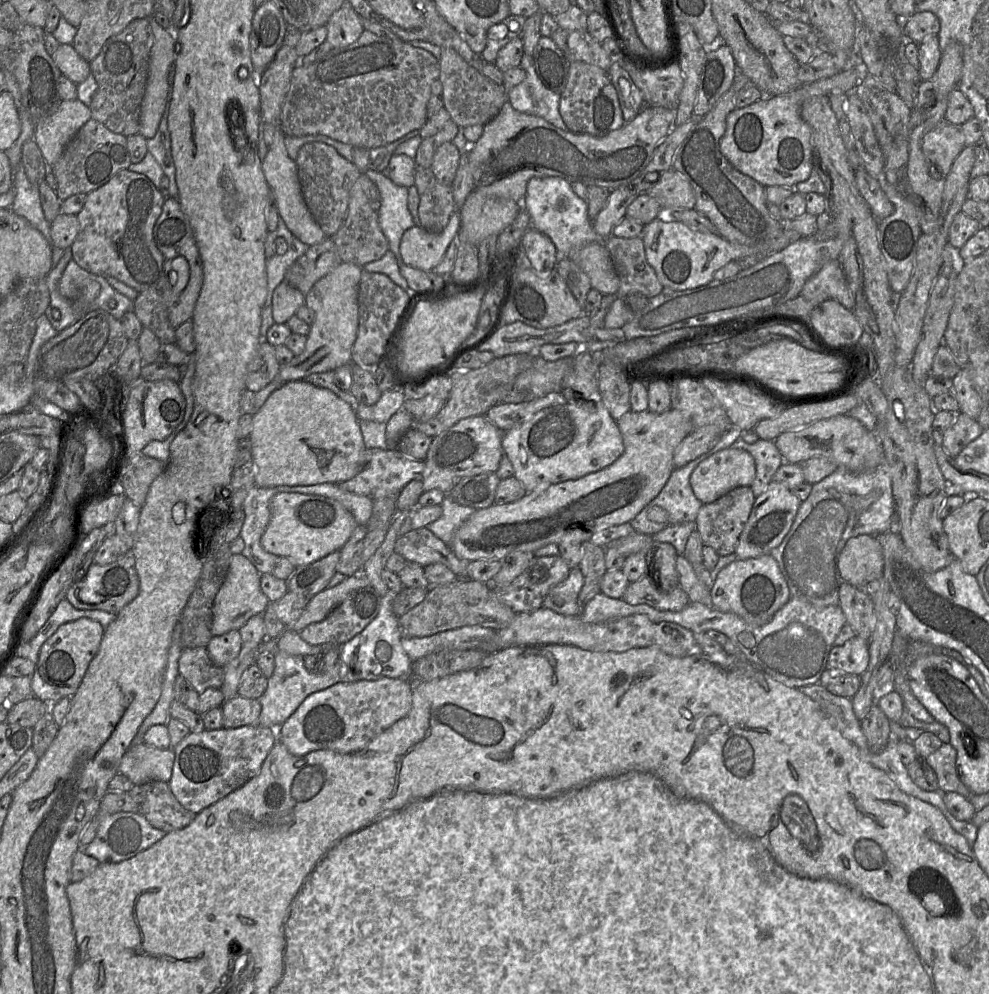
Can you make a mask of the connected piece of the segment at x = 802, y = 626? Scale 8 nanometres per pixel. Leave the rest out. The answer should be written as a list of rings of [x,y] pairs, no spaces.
[[[576,567],[570,570],[566,580],[552,587],[549,597],[555,602],[555,612],[579,616],[586,623],[603,623],[634,614],[644,614],[653,622],[674,622],[694,633],[717,630],[724,633],[750,662],[774,679],[794,688],[819,682],[827,668],[829,653],[835,646],[834,641],[847,623],[839,605],[818,607],[796,596],[792,596],[772,620],[764,625],[751,624],[736,614],[722,612],[713,606],[697,602],[691,602],[681,611],[661,611],[647,604],[630,605],[622,598],[611,598],[602,592],[595,595],[585,606],[581,606],[578,595],[584,583],[585,577],[580,567]]]

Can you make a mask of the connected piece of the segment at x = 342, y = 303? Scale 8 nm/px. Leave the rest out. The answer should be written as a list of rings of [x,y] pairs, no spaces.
[[[342,262],[314,284],[305,296],[306,305],[315,313],[305,349],[289,363],[281,365],[276,378],[284,382],[300,381],[311,374],[335,371],[350,364],[359,326],[358,288],[362,271],[361,266]]]

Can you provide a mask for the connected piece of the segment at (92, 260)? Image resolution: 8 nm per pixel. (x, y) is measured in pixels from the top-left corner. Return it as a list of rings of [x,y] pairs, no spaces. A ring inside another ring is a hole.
[[[126,169],[120,170],[104,185],[85,196],[83,207],[76,215],[79,231],[69,248],[72,260],[89,273],[102,277],[111,276],[138,293],[155,289],[163,273],[165,260],[155,245],[153,227],[161,214],[165,199],[144,175]]]

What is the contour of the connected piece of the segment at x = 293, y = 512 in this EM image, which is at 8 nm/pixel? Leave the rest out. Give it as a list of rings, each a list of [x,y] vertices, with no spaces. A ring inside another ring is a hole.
[[[281,492],[270,501],[270,520],[261,537],[261,545],[266,552],[288,558],[295,566],[300,566],[340,550],[357,526],[353,515],[332,498]]]

